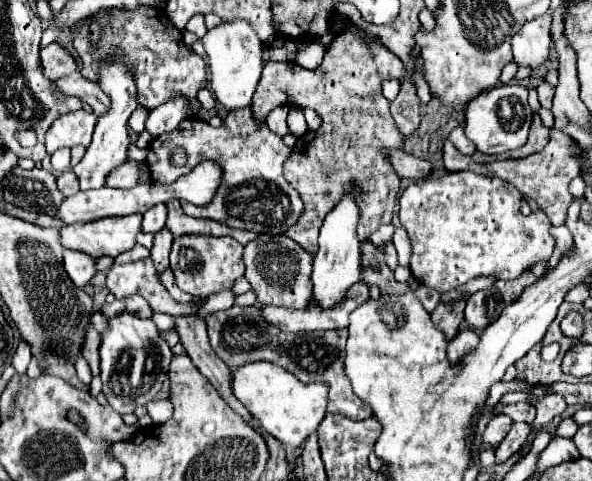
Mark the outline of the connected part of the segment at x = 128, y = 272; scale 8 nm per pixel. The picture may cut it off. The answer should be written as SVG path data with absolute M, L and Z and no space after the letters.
M150 258L132 264L112 266L106 278L106 286L116 298L130 296L130 294L144 296L154 312L164 312L172 316L196 312L190 304L180 304L168 294L168 290L160 284L158 272Z

